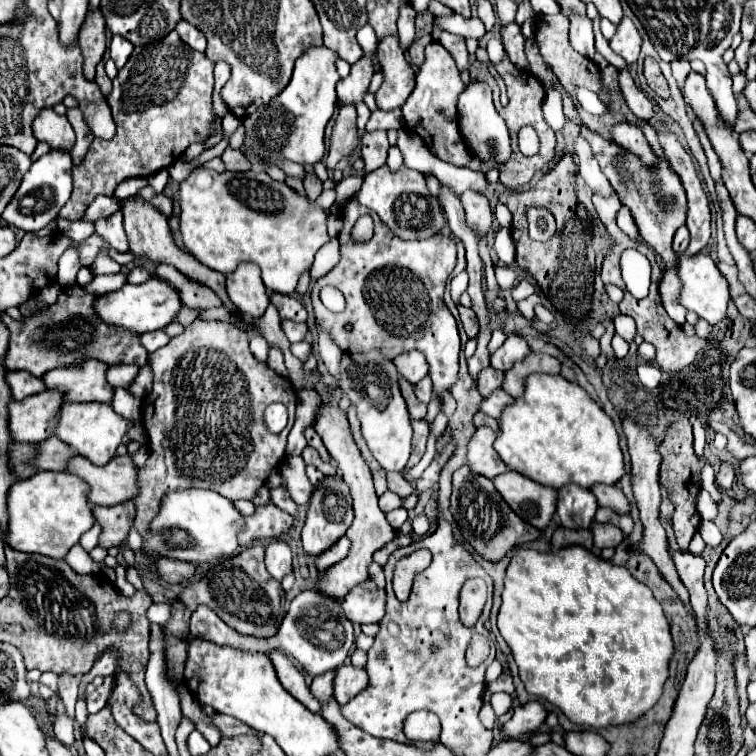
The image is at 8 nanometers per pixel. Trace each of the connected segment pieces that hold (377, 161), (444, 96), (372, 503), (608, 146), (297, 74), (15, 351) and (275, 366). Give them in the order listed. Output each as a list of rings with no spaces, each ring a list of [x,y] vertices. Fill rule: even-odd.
[[[365,133],[361,137],[361,153],[363,153],[363,161],[365,161],[365,173],[371,173],[375,169],[379,169],[385,159],[387,159],[387,151],[389,151],[389,143],[385,133]]]
[[[429,43],[425,47],[425,61],[419,65],[415,77],[415,89],[401,107],[407,131],[417,133],[427,145],[427,149],[441,161],[447,161],[457,167],[465,167],[473,159],[457,125],[457,95],[463,91],[463,87],[465,83],[459,77],[459,69],[451,53],[441,43]]]
[[[323,397],[321,405],[319,405],[319,411],[315,415],[313,427],[321,435],[321,439],[323,439],[325,447],[327,447],[329,455],[337,461],[337,467],[341,471],[341,477],[351,487],[351,497],[353,497],[355,519],[353,519],[351,527],[345,533],[349,537],[349,541],[351,541],[351,551],[349,551],[349,555],[341,563],[335,563],[325,573],[321,573],[319,583],[317,583],[319,593],[323,593],[323,595],[339,601],[339,599],[343,599],[347,595],[347,591],[351,591],[351,587],[355,587],[357,583],[361,583],[361,581],[367,579],[367,565],[373,561],[371,559],[373,553],[377,549],[381,549],[387,541],[391,541],[395,537],[395,531],[387,523],[385,513],[377,505],[377,495],[375,495],[375,489],[373,489],[369,465],[365,463],[365,459],[363,459],[363,455],[361,455],[355,439],[353,439],[353,431],[351,431],[351,425],[347,421],[345,411],[341,411],[339,405],[333,403],[331,399]]]
[[[581,127],[581,135],[589,141],[601,171],[617,191],[621,203],[631,209],[631,215],[639,229],[639,237],[663,257],[667,269],[675,265],[675,251],[671,247],[673,235],[681,225],[685,225],[687,219],[687,199],[679,175],[669,167],[663,157],[657,157],[655,167],[647,167],[631,151],[623,151],[621,145],[617,145],[615,141],[607,141],[601,135],[595,135],[587,127]]]
[[[325,45],[309,47],[297,59],[293,77],[285,87],[285,91],[281,91],[267,105],[257,107],[255,113],[243,119],[245,139],[241,151],[247,155],[247,159],[253,165],[275,167],[279,161],[293,161],[299,165],[313,167],[323,159],[325,155],[323,133],[325,133],[325,125],[333,115],[337,103],[335,85],[341,79],[335,69],[337,59],[339,55]]]
[[[73,285],[73,287],[65,287],[59,293],[59,299],[53,307],[47,307],[31,317],[25,317],[23,323],[11,319],[7,313],[1,313],[1,321],[7,325],[11,337],[9,337],[9,349],[5,355],[5,369],[7,371],[29,371],[35,377],[43,377],[47,371],[57,369],[57,367],[65,367],[77,361],[87,361],[87,359],[99,359],[107,365],[119,365],[119,363],[135,363],[139,367],[143,367],[147,363],[147,351],[143,351],[141,343],[139,343],[139,335],[123,335],[123,331],[111,331],[111,327],[107,327],[105,323],[101,323],[101,319],[95,319],[93,311],[91,311],[91,303],[95,301],[95,295],[87,293],[83,287]]]
[[[273,347],[269,349],[267,365],[269,365],[277,375],[281,375],[281,377],[289,377],[289,371],[287,371],[287,367],[285,367],[285,363],[283,363],[283,355],[281,355],[279,349],[273,349]]]

